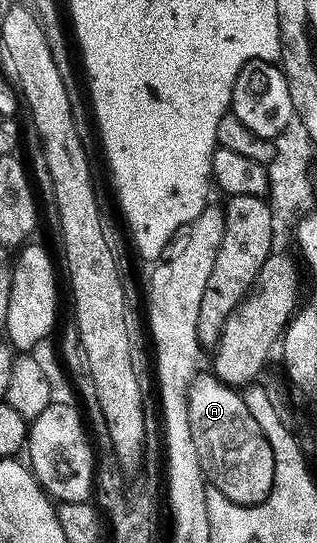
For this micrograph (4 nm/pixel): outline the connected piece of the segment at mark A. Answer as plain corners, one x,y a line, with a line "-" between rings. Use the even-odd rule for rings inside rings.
213,373
205,374
198,374
189,390
189,416
191,417
191,433
195,441
195,449
199,453
212,490
223,493
226,501
241,501
249,494
249,483
252,480
251,469
258,446
263,442
259,421
255,417
251,417
251,409
247,409
244,398
234,388
222,382

